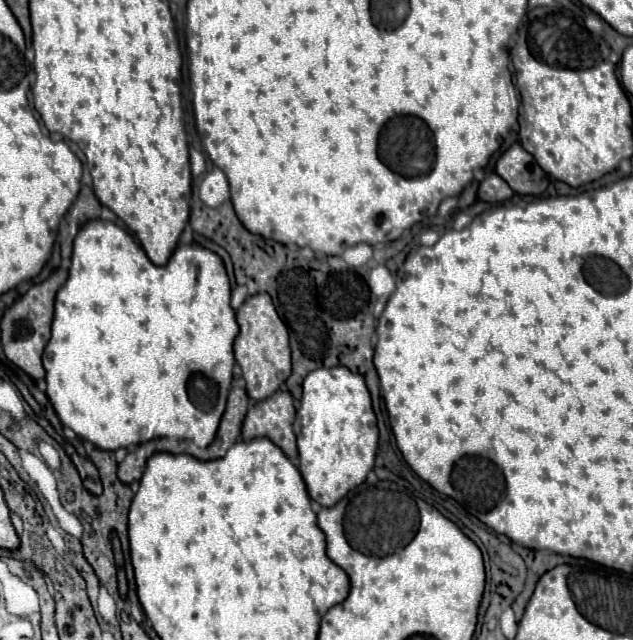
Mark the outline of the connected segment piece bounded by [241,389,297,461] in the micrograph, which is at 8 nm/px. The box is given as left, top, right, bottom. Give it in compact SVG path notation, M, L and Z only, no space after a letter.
M279 389L277 393L259 401L247 411L241 429L241 439L251 441L257 437L267 437L293 461L297 457L295 433L291 427L293 417L293 397L287 389Z

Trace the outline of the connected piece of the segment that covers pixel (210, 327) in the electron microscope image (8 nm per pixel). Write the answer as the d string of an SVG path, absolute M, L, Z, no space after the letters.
M95 219L83 225L81 231L77 233L73 243L69 279L57 291L51 339L43 353L47 397L59 421L63 423L63 427L73 429L81 439L91 441L97 449L103 449L103 451L117 451L121 447L127 449L131 445L141 445L145 441L159 439L159 437L165 437L173 443L193 443L197 447L207 447L213 441L225 411L225 401L227 401L227 393L233 379L231 375L233 375L233 363L235 363L235 357L233 357L235 335L237 335L237 321L235 321L235 311L229 307L229 281L227 281L223 261L215 253L211 253L209 249L193 247L193 245L189 247L181 245L175 249L167 265L157 267L147 259L145 251L137 247L133 237L127 235L121 227L117 227L111 221Z

